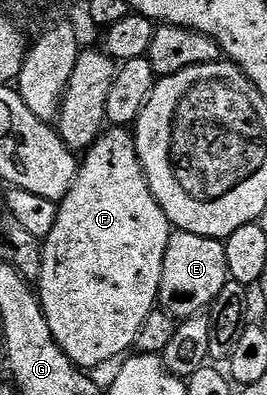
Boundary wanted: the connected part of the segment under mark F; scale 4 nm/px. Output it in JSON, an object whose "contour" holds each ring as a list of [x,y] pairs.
{"contour":[[[112,126],[101,134],[92,144],[92,147],[83,153],[79,161],[76,180],[72,184],[64,199],[59,201],[56,210],[56,221],[50,230],[50,234],[43,237],[44,253],[40,256],[40,284],[38,283],[38,295],[40,304],[44,308],[44,317],[52,331],[52,337],[58,342],[58,346],[68,355],[68,359],[81,370],[93,370],[99,364],[112,360],[115,356],[123,357],[125,353],[136,343],[138,330],[142,330],[142,322],[157,307],[160,299],[160,283],[162,282],[162,270],[164,269],[164,255],[168,249],[168,238],[172,235],[174,228],[168,216],[160,208],[159,202],[148,188],[148,180],[144,177],[144,168],[136,153],[135,135],[127,127]]]}

